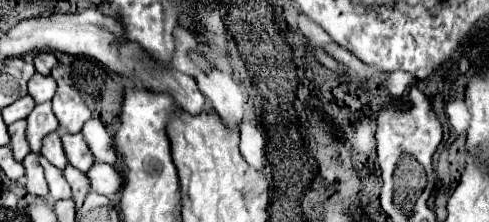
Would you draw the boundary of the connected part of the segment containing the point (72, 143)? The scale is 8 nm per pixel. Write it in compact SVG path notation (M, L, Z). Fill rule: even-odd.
M81 132L79 134L63 134L61 140L63 140L63 148L65 148L65 154L67 154L67 160L71 166L87 172L95 164L95 158L93 158Z

